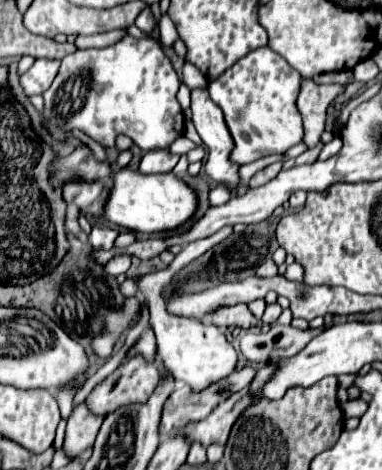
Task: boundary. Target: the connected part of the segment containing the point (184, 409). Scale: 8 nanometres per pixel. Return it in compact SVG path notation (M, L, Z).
M249 365L237 367L229 377L221 379L219 383L211 383L209 387L205 387L203 391L197 391L197 393L195 393L189 385L179 385L179 387L169 395L169 399L167 399L165 405L163 405L163 419L161 419L161 425L159 425L159 433L165 437L167 433L181 431L181 429L183 429L185 425L189 425L189 423L195 423L195 421L205 419L205 417L215 409L215 405L219 405L221 401L225 401L231 393L237 393L237 391L245 389L245 387L253 381L255 373L257 373L257 371L255 371L253 367L249 367Z

